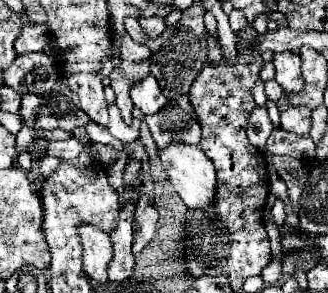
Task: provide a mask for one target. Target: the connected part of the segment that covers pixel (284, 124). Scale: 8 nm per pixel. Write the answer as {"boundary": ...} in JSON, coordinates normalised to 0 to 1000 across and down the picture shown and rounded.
{"boundary":[[[893,369],[857,382],[857,437],[899,457],[930,457],[948,437],[948,375],[936,369]]]}

